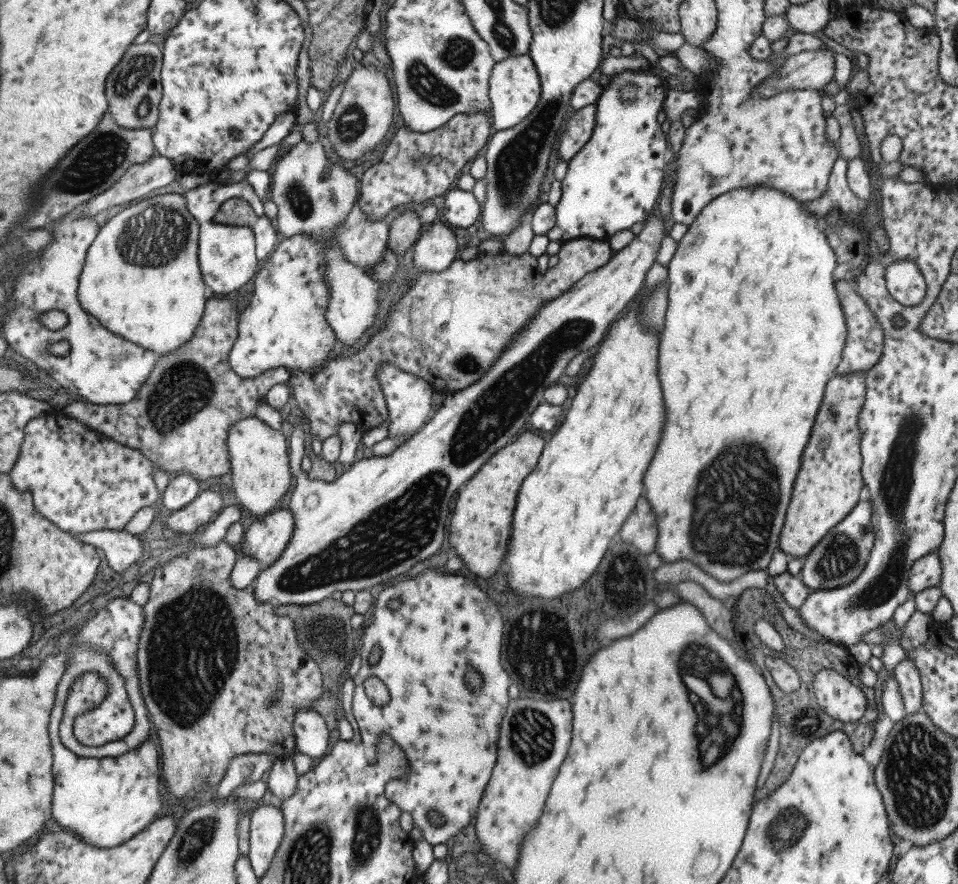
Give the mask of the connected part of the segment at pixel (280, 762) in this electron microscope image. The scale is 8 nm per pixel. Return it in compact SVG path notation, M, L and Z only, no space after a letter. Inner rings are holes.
M280 756L268 771L268 787L282 801L296 792L299 774L292 756Z

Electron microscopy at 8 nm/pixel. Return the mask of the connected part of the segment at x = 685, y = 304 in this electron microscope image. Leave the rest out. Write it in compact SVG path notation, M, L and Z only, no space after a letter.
M740 187L718 196L715 200L712 200L712 202L706 205L702 212L694 219L694 222L692 222L682 240L677 243L676 252L667 266L669 270L668 305L665 325L659 338L658 348L658 377L660 377L660 386L662 387L662 393L664 393L664 402L666 402L668 418L666 418L666 422L664 422L658 449L654 452L650 466L648 466L648 470L644 474L643 491L643 496L646 497L648 503L652 505L652 510L656 511L656 520L659 524L658 540L656 540L656 548L654 548L654 551L658 553L663 562L674 562L680 559L690 560L692 563L702 568L702 570L705 570L706 573L712 575L712 577L720 581L732 581L746 572L765 570L772 560L772 555L779 550L780 533L782 532L786 518L784 514L786 514L786 508L788 508L788 502L790 502L794 478L796 478L798 468L800 468L800 456L802 456L802 450L804 450L804 446L806 446L806 442L808 442L808 436L810 436L810 430L812 430L812 424L814 424L814 416L816 416L816 412L819 411L826 385L835 375L838 365L840 364L847 336L843 307L840 303L838 291L836 291L834 276L832 275L832 272L834 272L836 266L838 266L838 259L836 259L836 253L834 253L832 245L829 244L824 228L822 224L820 224L821 221L822 220L818 220L812 212L807 212L806 208L803 206L803 202L795 200L792 196L780 190L775 190L774 187Z

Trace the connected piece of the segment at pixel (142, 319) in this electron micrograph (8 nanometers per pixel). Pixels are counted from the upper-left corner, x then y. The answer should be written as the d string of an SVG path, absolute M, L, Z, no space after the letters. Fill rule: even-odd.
M166 194L163 196L154 196L148 200L141 200L131 207L126 206L124 210L118 212L112 218L108 219L104 226L100 228L96 239L92 241L90 248L88 249L83 271L79 276L78 284L78 301L83 310L94 315L102 326L106 327L110 332L128 339L130 342L138 344L146 350L155 352L157 355L165 355L169 352L175 351L178 346L182 346L184 342L188 342L194 336L194 332L200 324L202 315L204 314L205 305L209 297L209 291L204 284L203 276L199 267L198 260L198 241L199 241L199 224L196 222L196 218L188 212L186 208L185 199L180 194Z

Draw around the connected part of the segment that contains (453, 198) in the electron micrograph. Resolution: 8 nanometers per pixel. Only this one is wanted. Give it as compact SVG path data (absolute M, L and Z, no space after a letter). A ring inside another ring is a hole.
M450 190L446 194L446 209L444 218L453 227L468 228L478 220L482 204L474 197L472 192Z

